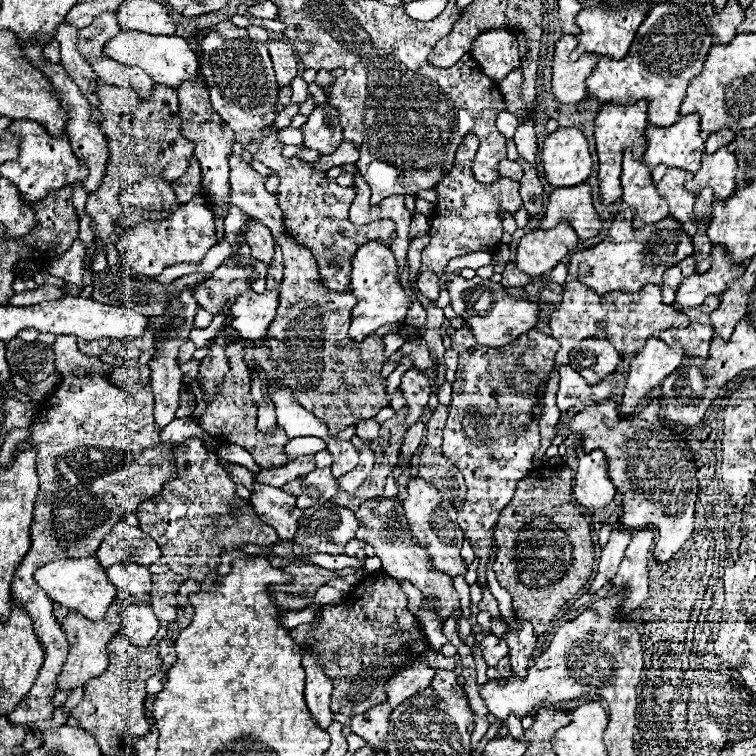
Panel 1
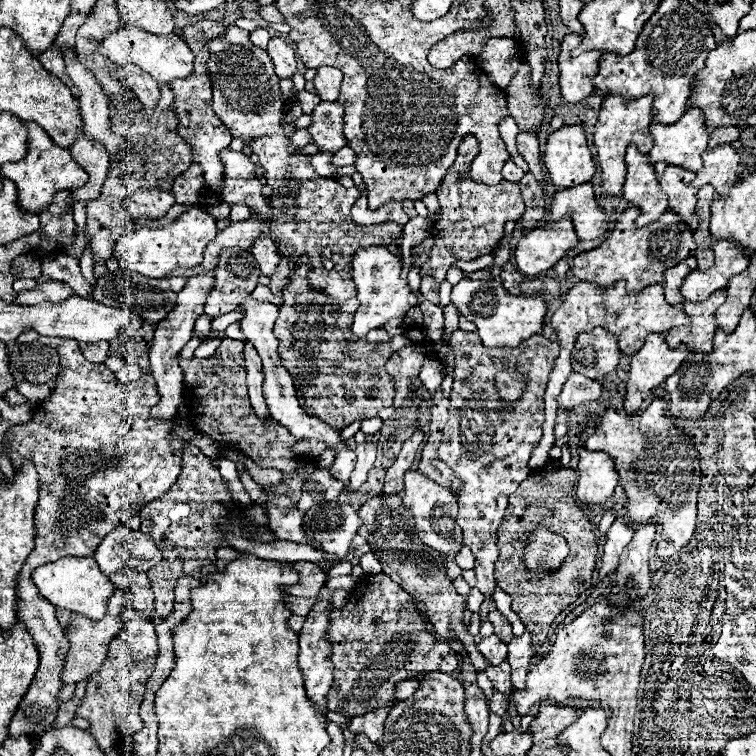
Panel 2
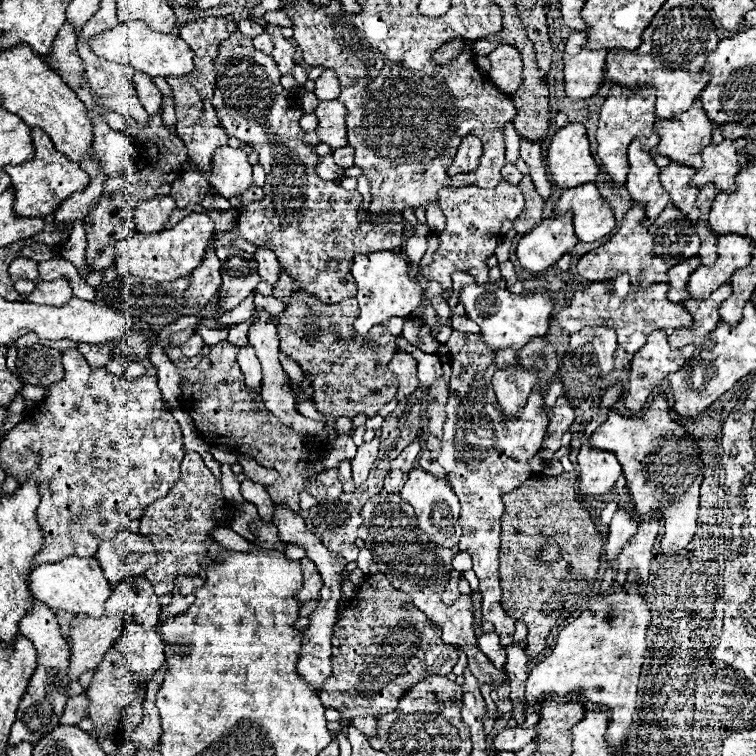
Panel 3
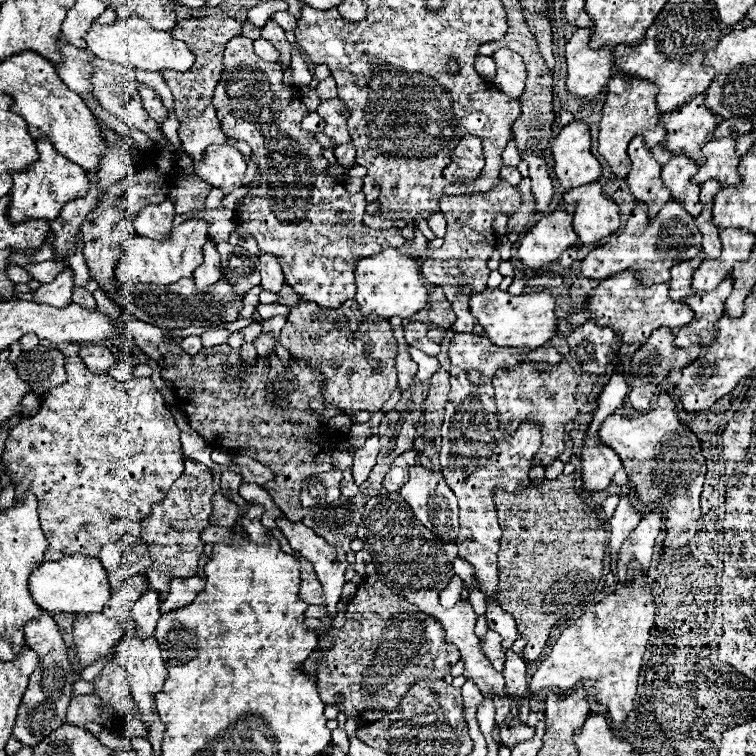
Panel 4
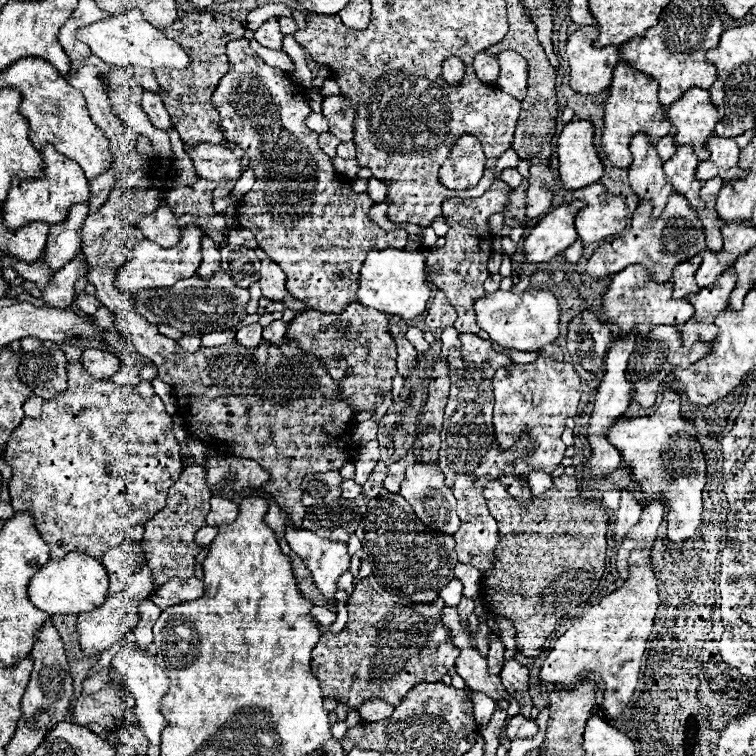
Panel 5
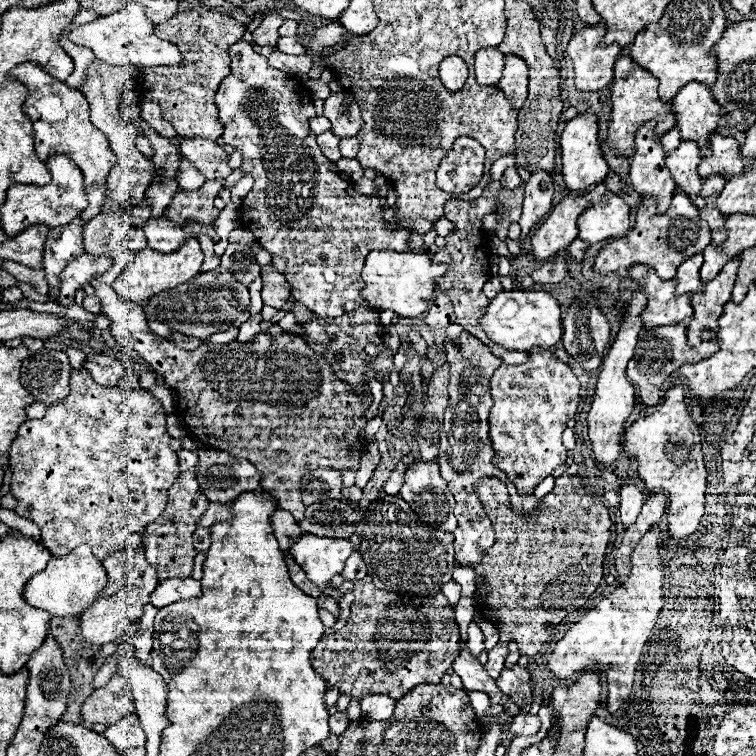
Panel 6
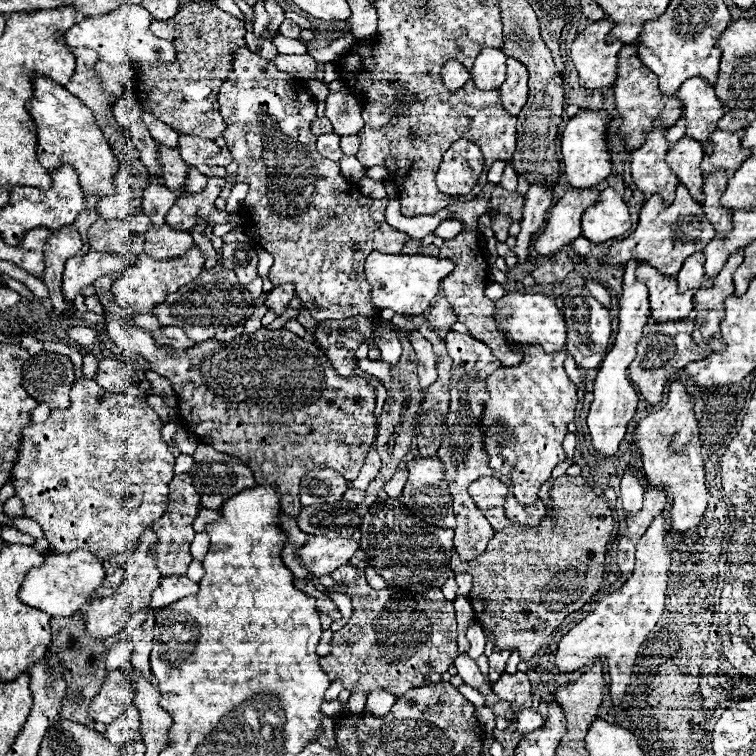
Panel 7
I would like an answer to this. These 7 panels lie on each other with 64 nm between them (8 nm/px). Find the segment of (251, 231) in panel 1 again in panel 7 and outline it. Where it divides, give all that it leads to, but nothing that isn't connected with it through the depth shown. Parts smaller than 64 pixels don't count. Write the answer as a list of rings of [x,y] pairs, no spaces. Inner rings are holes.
[[[282,284],[280,288],[272,288],[272,290],[266,294],[266,306],[272,308],[272,310],[276,312],[276,316],[280,316],[280,314],[288,308],[288,304],[290,304],[290,300],[292,300],[294,296],[296,296],[294,286],[292,286],[292,284]]]

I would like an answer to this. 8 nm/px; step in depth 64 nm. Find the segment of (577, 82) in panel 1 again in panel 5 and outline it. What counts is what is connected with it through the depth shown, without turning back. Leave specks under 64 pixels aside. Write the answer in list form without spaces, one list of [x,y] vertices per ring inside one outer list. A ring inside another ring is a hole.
[[[582,26],[568,38],[570,86],[578,94],[600,94],[612,82],[612,70],[618,64],[618,46],[596,48],[594,42],[598,36],[596,26]]]

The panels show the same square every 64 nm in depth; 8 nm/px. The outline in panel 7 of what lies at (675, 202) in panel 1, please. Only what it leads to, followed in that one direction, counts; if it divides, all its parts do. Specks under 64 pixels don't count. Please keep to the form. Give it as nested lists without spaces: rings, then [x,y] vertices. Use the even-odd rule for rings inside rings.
[[[690,136],[680,138],[666,154],[668,166],[676,172],[678,180],[690,190],[690,196],[698,202],[704,200],[704,196],[702,196],[702,178],[704,176],[700,172],[702,158],[704,158],[702,144]]]

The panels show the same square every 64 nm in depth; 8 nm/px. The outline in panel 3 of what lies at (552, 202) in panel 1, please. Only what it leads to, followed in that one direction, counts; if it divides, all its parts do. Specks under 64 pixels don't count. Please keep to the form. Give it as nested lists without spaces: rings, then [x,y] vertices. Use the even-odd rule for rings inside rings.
[[[594,182],[584,184],[584,186],[576,186],[576,188],[570,188],[570,190],[564,190],[554,212],[560,212],[560,208],[572,208],[576,236],[582,242],[596,242],[596,240],[608,236],[616,228],[616,216],[612,212],[612,208],[602,200],[602,196],[600,196],[600,192],[598,192]]]

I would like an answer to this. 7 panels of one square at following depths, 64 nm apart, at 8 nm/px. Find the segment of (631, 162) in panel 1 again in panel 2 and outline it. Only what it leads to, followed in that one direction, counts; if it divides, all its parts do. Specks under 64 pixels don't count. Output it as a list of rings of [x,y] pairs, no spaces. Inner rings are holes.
[[[630,144],[626,150],[626,182],[624,182],[624,198],[642,208],[642,214],[636,220],[636,226],[648,226],[658,220],[668,210],[668,196],[664,196],[654,166],[650,164],[646,154],[640,154],[636,144]]]

